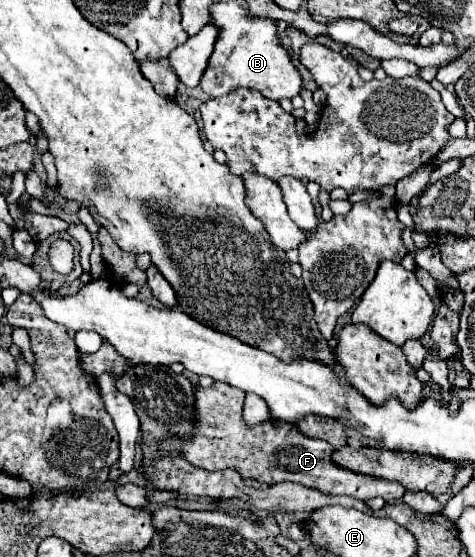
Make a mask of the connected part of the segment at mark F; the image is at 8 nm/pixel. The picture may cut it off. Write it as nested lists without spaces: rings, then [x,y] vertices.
[[[216,382],[210,388],[196,386],[196,416],[198,416],[198,430],[192,440],[186,444],[178,442],[176,438],[162,442],[162,450],[166,454],[182,454],[190,464],[204,468],[204,470],[224,470],[236,468],[242,478],[254,478],[266,484],[278,482],[298,482],[308,488],[316,488],[324,494],[346,494],[358,500],[370,500],[382,496],[388,504],[400,500],[406,488],[394,480],[382,480],[366,474],[358,474],[354,470],[346,470],[330,460],[332,446],[324,440],[314,440],[304,436],[298,426],[282,422],[282,420],[268,420],[254,428],[248,428],[242,420],[242,406],[244,406],[244,392],[232,388],[228,384]]]

